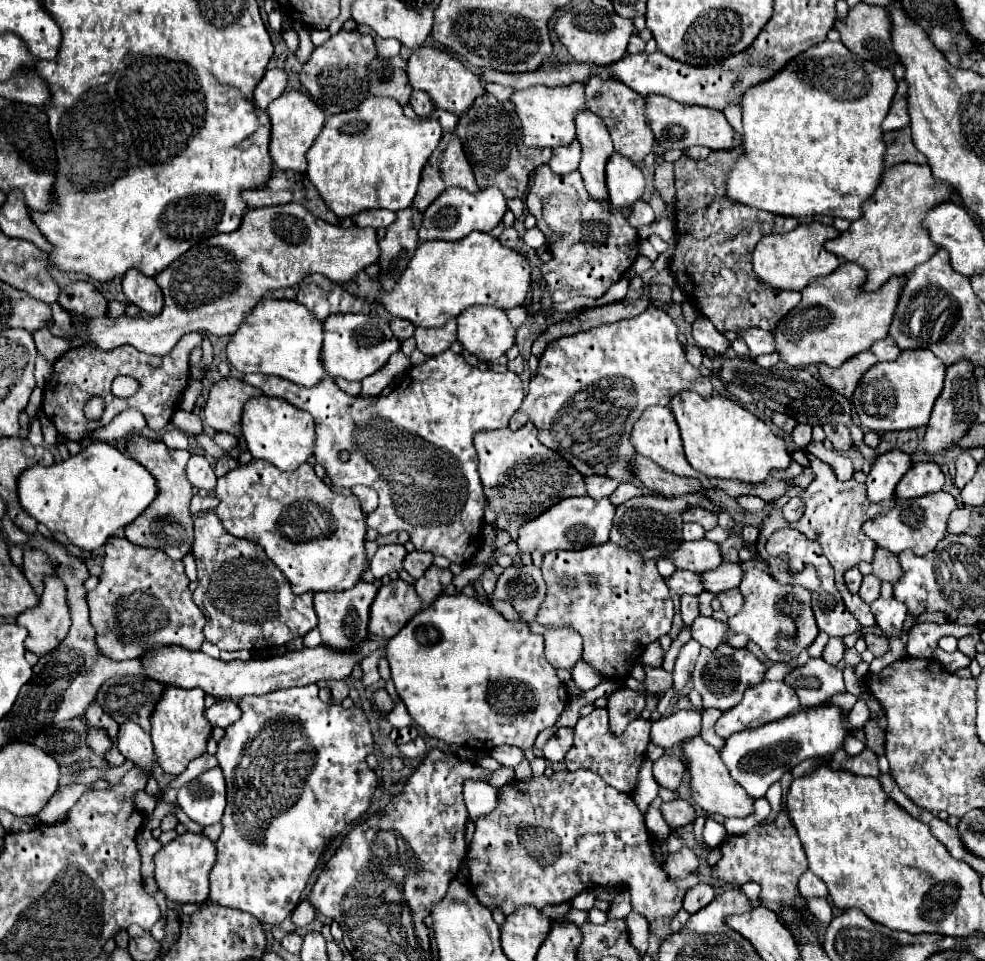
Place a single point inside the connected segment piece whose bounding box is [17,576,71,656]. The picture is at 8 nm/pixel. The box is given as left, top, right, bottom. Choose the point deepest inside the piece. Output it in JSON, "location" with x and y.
{"location":[48,623]}

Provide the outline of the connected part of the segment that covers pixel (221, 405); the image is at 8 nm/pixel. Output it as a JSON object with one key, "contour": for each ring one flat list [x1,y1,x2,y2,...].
{"contour":[[223,378,213,384,203,406,205,422,217,432,241,436,241,410,247,400,257,396,263,396,259,388,253,388,239,378]]}

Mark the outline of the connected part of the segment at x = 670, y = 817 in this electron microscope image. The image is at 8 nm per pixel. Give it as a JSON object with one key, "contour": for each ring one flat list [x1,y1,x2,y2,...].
{"contour":[[675,800,675,802,663,802,661,812,671,826,671,830,677,830,685,824,691,824,695,820,695,804,691,800]]}

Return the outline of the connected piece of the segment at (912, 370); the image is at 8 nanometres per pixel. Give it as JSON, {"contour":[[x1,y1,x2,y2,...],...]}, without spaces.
{"contour":[[903,350,893,362,877,362,863,374,851,398,863,428,881,434,927,426,931,408,943,390,945,370,947,366,931,350]]}

